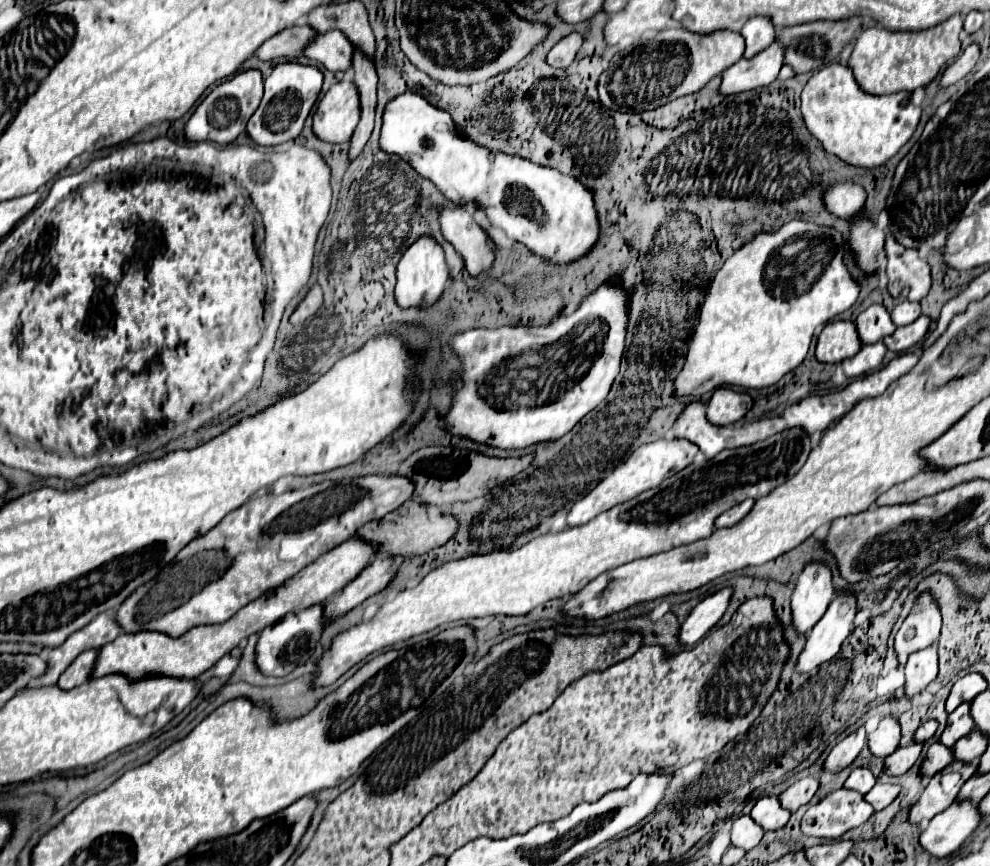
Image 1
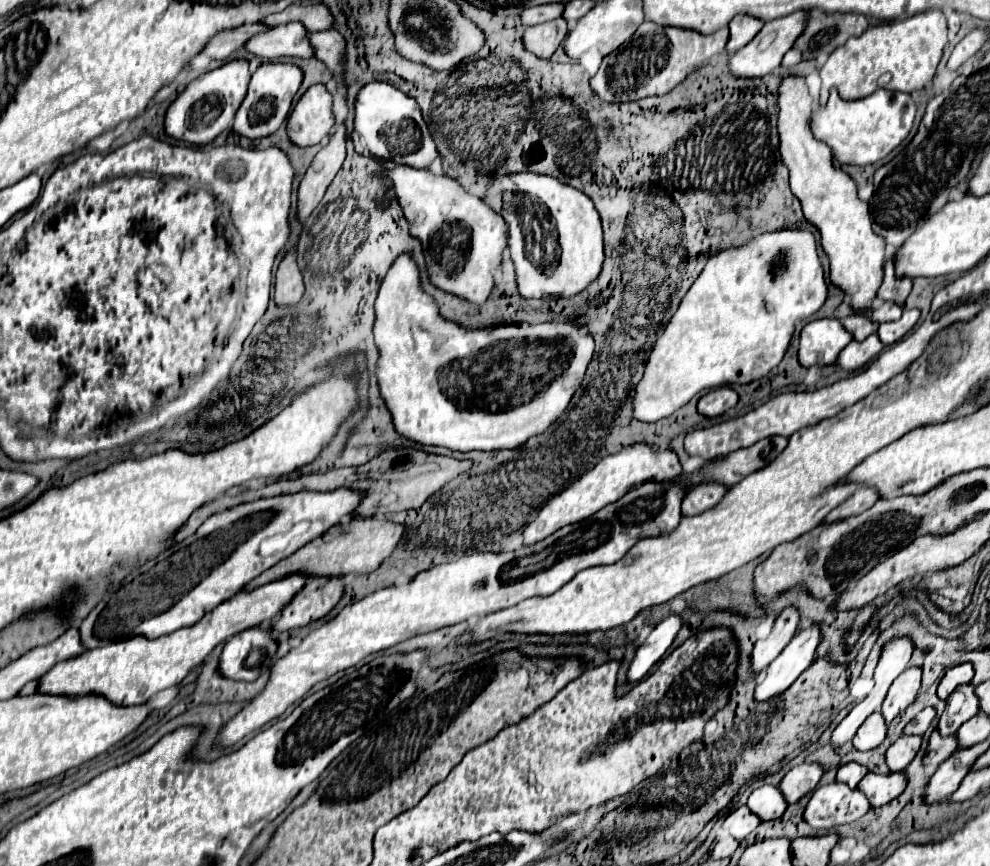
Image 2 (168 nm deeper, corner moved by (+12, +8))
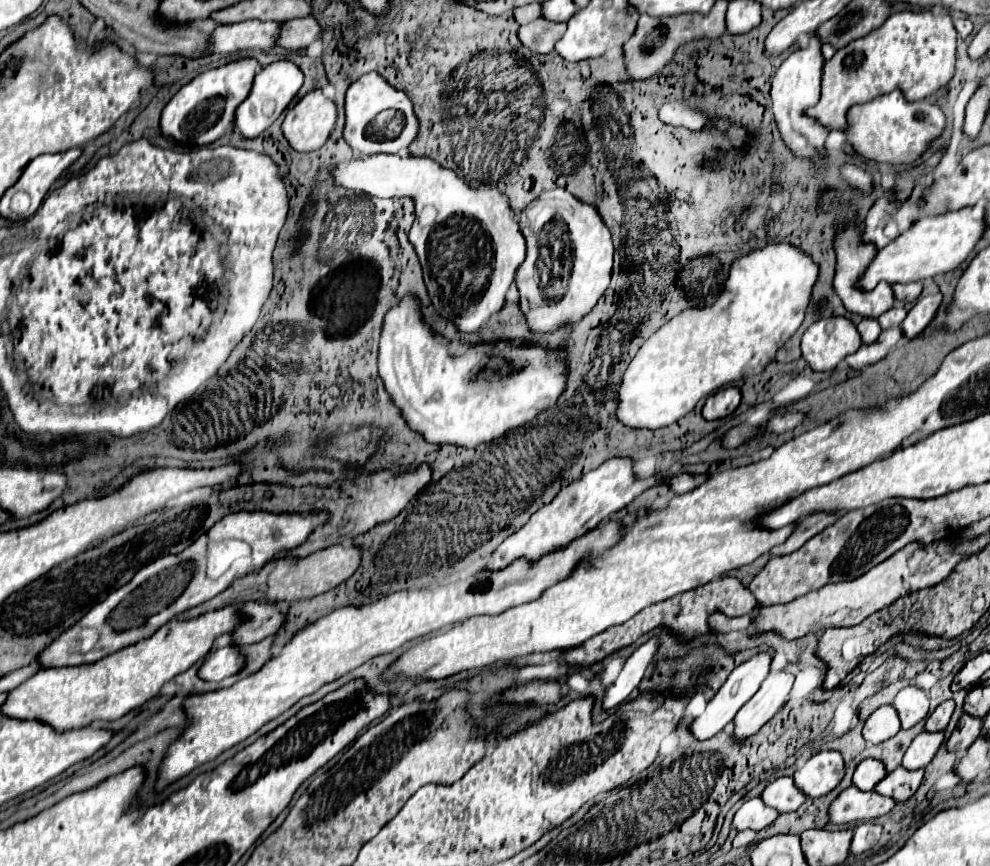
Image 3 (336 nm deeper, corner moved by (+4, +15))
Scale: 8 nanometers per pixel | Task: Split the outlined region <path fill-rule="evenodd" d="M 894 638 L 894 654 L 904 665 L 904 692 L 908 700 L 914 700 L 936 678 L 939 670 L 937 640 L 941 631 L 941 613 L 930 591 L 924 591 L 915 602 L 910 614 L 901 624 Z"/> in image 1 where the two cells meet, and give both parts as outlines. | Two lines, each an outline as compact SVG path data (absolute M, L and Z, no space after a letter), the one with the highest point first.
M924 591L894 638L894 654L905 665L910 654L937 643L941 631L941 613L930 591Z
M937 643L910 654L904 665L904 692L908 700L914 700L937 677L938 661Z

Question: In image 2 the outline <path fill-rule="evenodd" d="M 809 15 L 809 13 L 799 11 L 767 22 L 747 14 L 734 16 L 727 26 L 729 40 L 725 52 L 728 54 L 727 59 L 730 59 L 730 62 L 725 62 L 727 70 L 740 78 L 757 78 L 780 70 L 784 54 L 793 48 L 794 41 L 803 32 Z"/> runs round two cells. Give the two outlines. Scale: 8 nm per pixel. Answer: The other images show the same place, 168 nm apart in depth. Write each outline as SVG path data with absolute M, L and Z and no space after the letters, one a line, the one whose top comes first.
M799 11L767 21L762 29L760 29L760 32L746 46L740 48L735 54L728 56L727 59L730 59L730 62L725 62L727 70L732 75L740 78L757 78L766 76L772 73L772 71L780 70L784 54L793 48L794 41L803 32L809 15L809 13Z
M747 14L734 16L727 26L729 28L729 40L726 44L726 54L731 56L746 46L760 32L765 23L762 19Z

